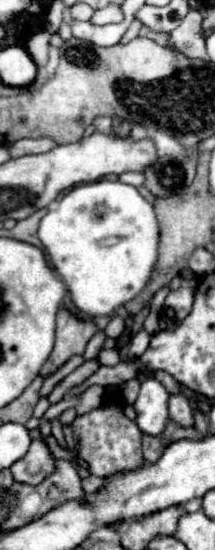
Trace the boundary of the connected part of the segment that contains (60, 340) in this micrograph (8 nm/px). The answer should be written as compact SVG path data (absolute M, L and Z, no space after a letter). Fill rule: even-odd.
M67 309L57 313L57 333L55 333L55 347L45 365L41 367L41 375L53 375L63 363L67 363L73 355L83 353L87 341L97 333L97 327L91 321L75 319Z

